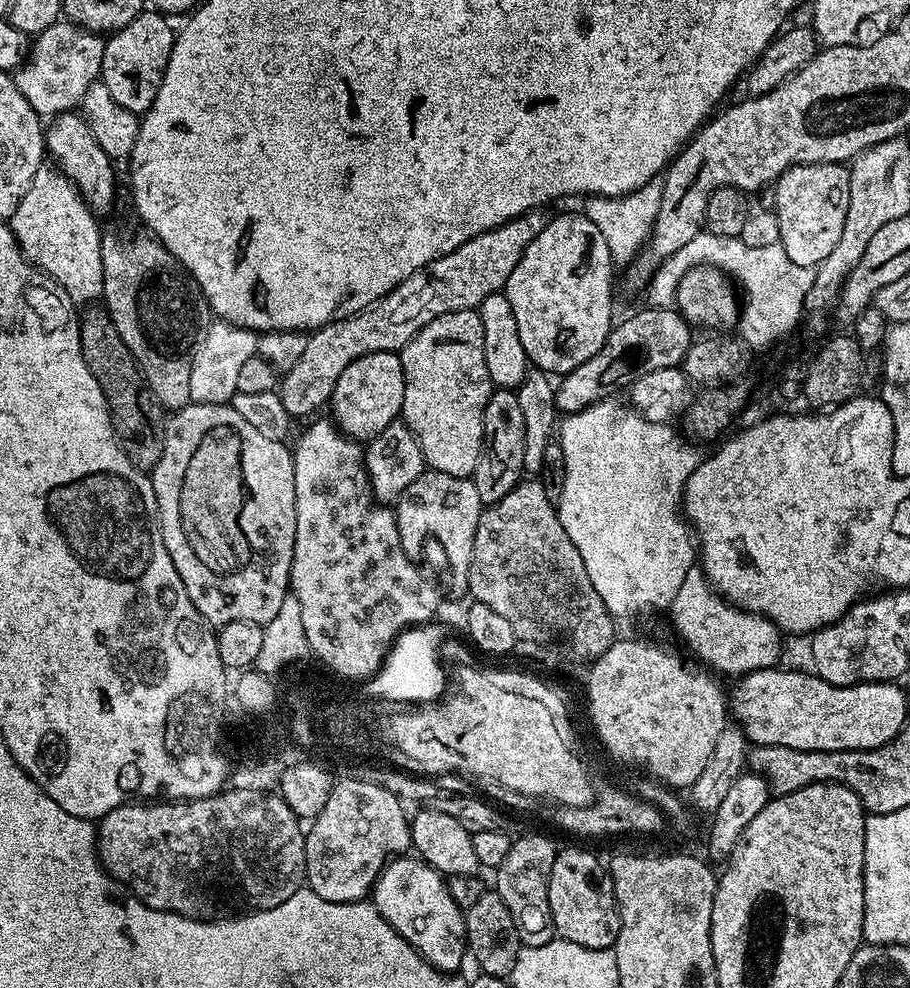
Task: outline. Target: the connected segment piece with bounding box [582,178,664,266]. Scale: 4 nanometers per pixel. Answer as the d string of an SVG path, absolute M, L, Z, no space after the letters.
M655 178L643 184L625 196L594 196L589 195L583 201L582 214L598 226L602 238L606 238L606 246L610 246L613 265L628 266L635 261L642 245L652 235L654 218L658 216L658 206L662 206L663 179Z

